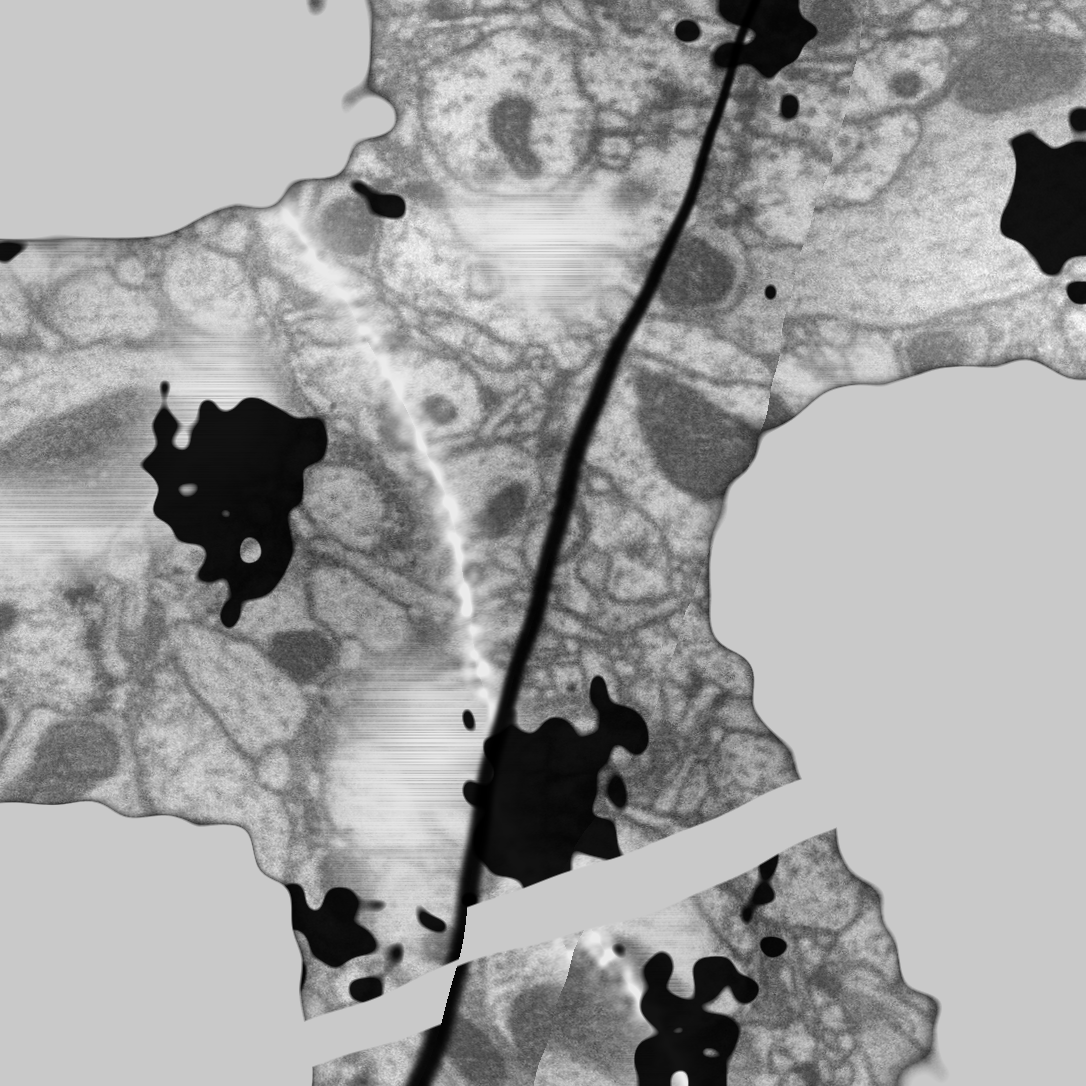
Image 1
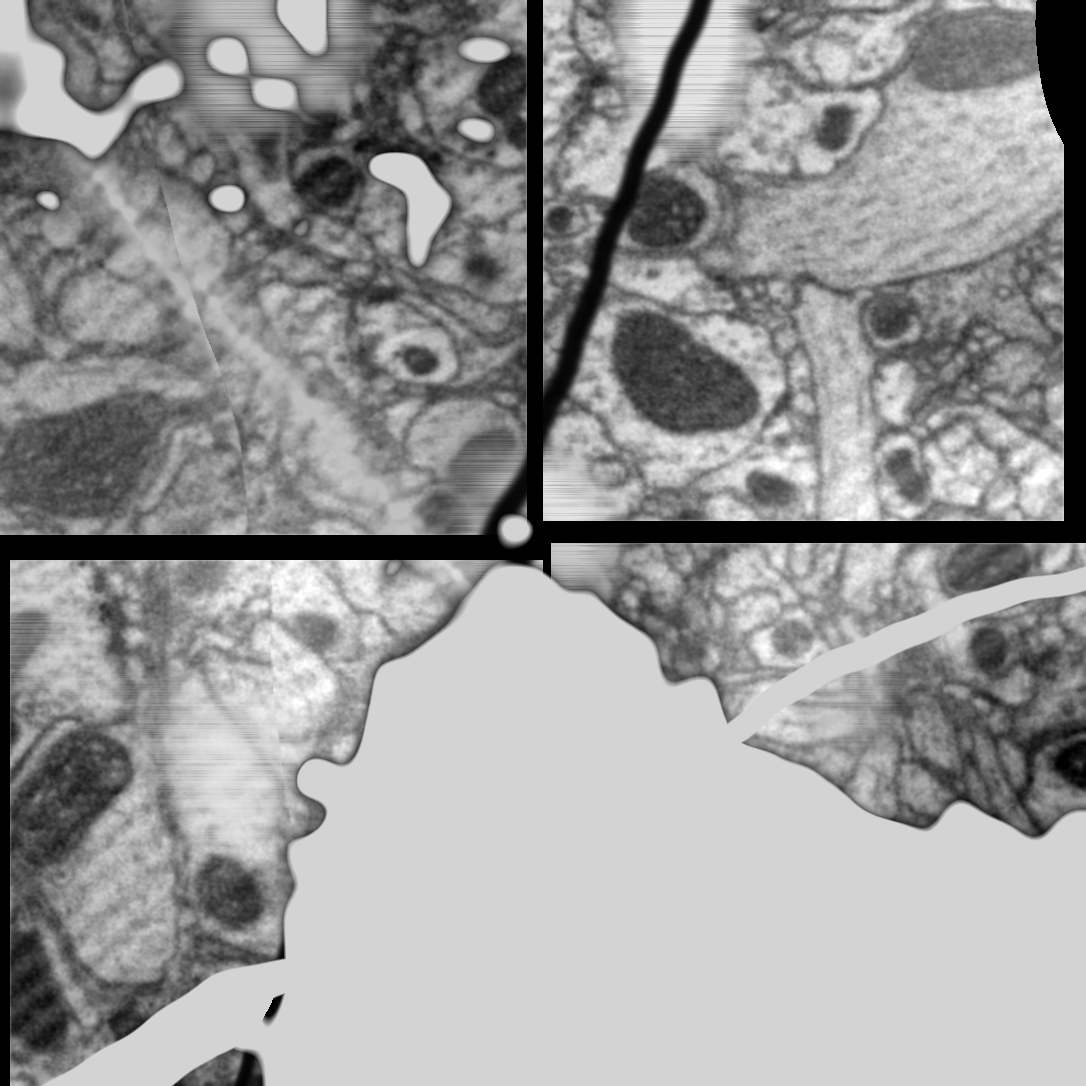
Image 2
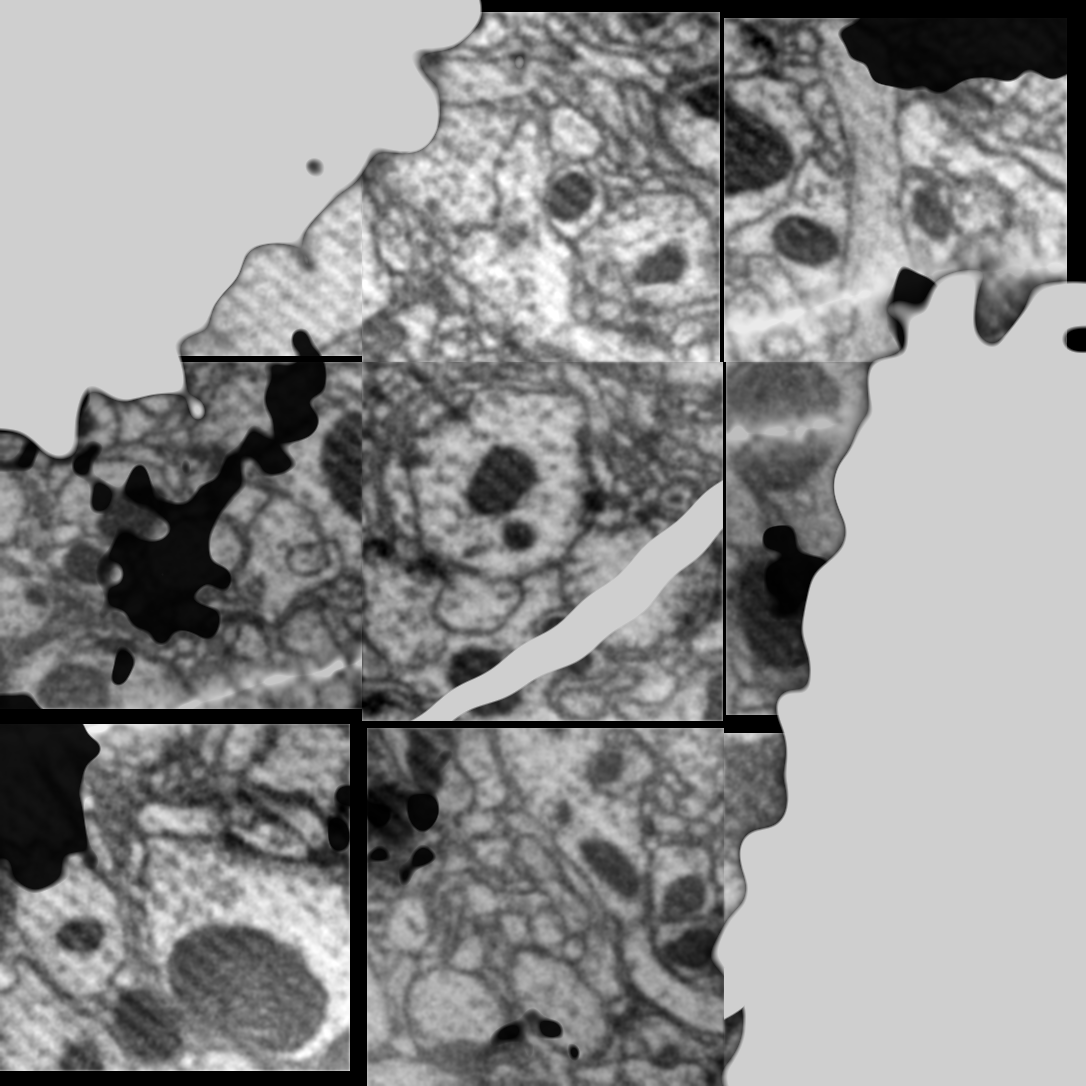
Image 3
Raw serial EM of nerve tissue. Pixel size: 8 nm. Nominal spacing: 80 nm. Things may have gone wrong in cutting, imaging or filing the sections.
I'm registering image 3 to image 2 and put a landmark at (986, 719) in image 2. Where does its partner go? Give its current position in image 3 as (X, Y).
(646, 63)

